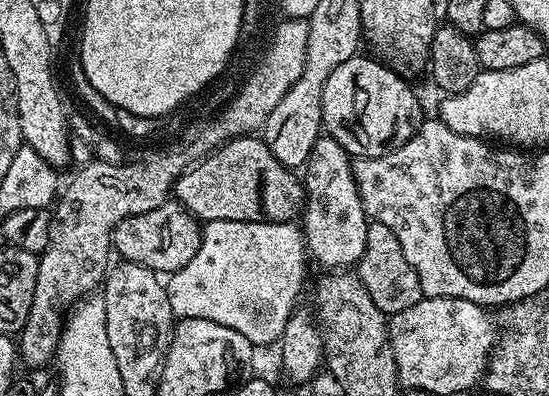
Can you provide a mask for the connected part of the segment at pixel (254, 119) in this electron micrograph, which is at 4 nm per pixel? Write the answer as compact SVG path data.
M286 18L281 22L283 24L275 30L270 49L263 54L258 69L243 82L242 89L231 98L222 116L200 125L183 148L170 148L151 160L138 160L135 164L109 164L95 159L90 164L81 165L70 185L61 189L52 208L48 246L38 258L32 310L28 322L16 336L16 352L21 363L23 360L30 368L42 368L55 359L64 327L64 313L91 295L106 279L112 257L112 233L120 221L156 210L156 206L171 199L179 176L191 165L226 141L257 133L263 127L284 94L300 78L308 54L309 19Z

